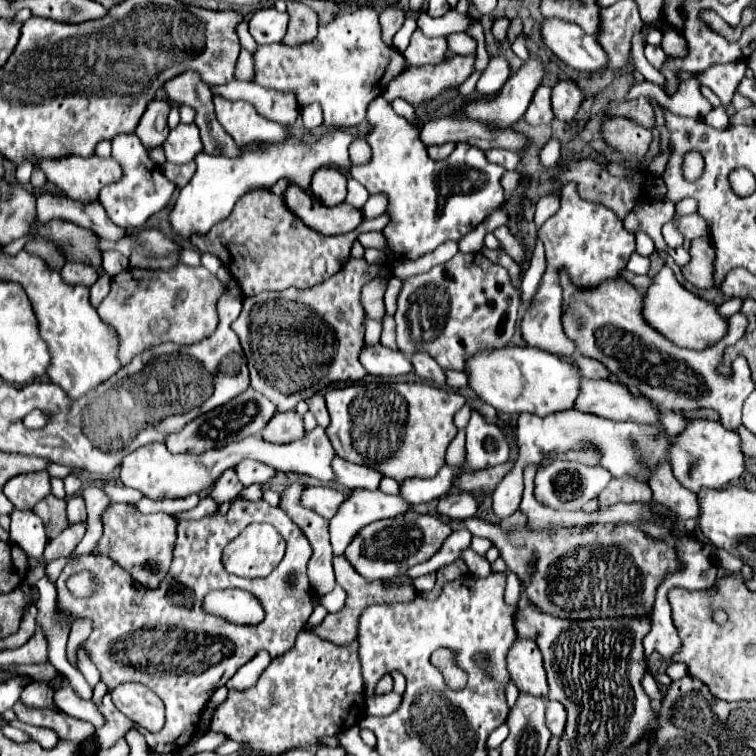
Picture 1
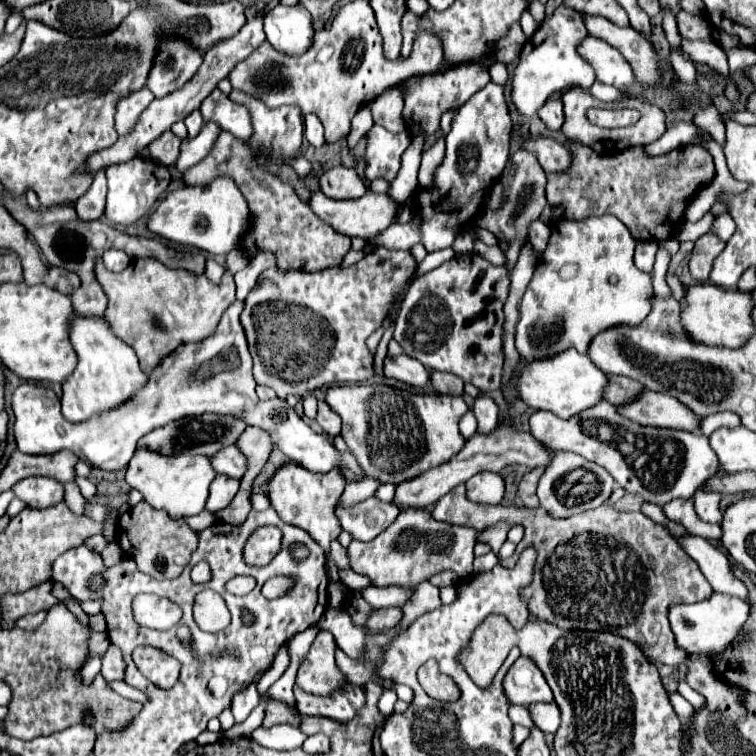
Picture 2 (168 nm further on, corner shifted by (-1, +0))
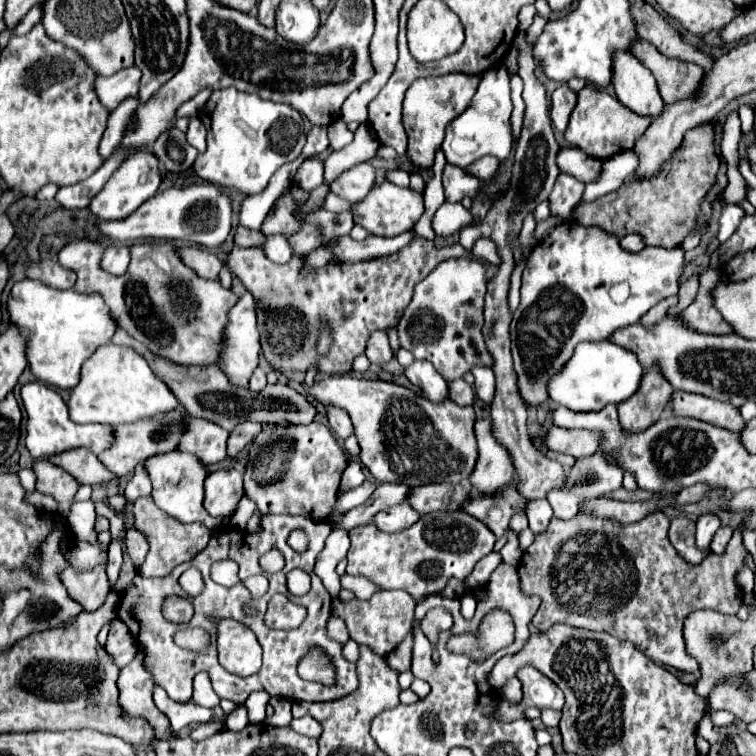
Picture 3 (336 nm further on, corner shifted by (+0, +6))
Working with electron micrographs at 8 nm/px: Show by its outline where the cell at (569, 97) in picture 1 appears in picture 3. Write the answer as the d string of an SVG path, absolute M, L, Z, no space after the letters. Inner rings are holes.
M586 86L578 92L578 104L570 116L570 124L564 132L564 138L572 146L602 160L630 150L632 144L644 134L648 126L650 126L648 118L638 116L632 110L624 108L624 104L620 100L614 100L608 92L600 92L596 88Z

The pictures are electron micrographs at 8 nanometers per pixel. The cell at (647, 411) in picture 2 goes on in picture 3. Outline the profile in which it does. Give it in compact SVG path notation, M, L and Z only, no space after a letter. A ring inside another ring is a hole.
M674 392L672 398L672 410L676 416L690 416L702 422L710 422L728 430L740 430L744 428L744 418L740 416L740 410L732 404L724 404L720 400L712 400L706 396L698 396L692 392Z

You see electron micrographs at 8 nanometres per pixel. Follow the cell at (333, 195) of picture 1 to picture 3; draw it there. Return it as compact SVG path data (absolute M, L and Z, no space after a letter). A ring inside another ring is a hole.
M360 162L356 166L352 166L350 170L342 172L332 184L332 192L352 204L364 200L364 196L368 196L368 192L374 188L374 168L370 162Z

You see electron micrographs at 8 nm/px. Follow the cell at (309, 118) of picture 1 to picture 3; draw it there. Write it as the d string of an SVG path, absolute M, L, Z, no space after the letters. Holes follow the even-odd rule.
M314 126L310 132L308 132L308 142L302 150L302 156L300 160L306 160L306 158L312 158L312 156L318 156L320 152L324 152L328 148L328 136L326 136L326 128L320 128L320 126Z

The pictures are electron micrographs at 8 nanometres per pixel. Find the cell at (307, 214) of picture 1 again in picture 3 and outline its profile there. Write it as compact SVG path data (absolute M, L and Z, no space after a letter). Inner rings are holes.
M384 182L382 186L376 186L362 202L354 204L352 214L354 214L354 222L366 228L370 234L392 238L414 228L414 224L424 214L424 198L420 192L412 188L400 188L392 182Z

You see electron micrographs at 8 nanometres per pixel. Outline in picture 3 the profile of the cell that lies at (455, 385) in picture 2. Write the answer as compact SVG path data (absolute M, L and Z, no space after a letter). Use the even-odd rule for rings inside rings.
M462 378L450 382L450 400L458 406L472 406L474 404L474 390Z

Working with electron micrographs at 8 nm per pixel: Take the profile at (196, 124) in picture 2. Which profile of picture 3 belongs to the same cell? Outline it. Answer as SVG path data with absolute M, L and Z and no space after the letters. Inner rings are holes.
M198 116L190 118L190 126L188 126L188 132L186 132L186 138L198 152L206 150L206 128L204 128L204 124L202 124L202 120Z

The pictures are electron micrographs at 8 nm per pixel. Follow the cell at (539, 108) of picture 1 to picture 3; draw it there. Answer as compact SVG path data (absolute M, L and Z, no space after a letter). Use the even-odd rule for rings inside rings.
M562 84L560 88L554 90L552 94L552 110L550 110L550 116L552 116L552 124L558 132L564 132L566 126L568 126L568 120L570 120L570 114L576 106L576 92L572 92L566 84Z

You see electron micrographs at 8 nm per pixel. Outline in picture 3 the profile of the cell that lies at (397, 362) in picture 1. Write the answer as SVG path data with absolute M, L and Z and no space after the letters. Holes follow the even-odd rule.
M416 360L412 364L412 368L406 368L406 378L422 390L422 394L426 398L430 398L432 402L444 402L450 398L450 392L448 392L448 382L432 368L432 364L428 362L420 362Z

